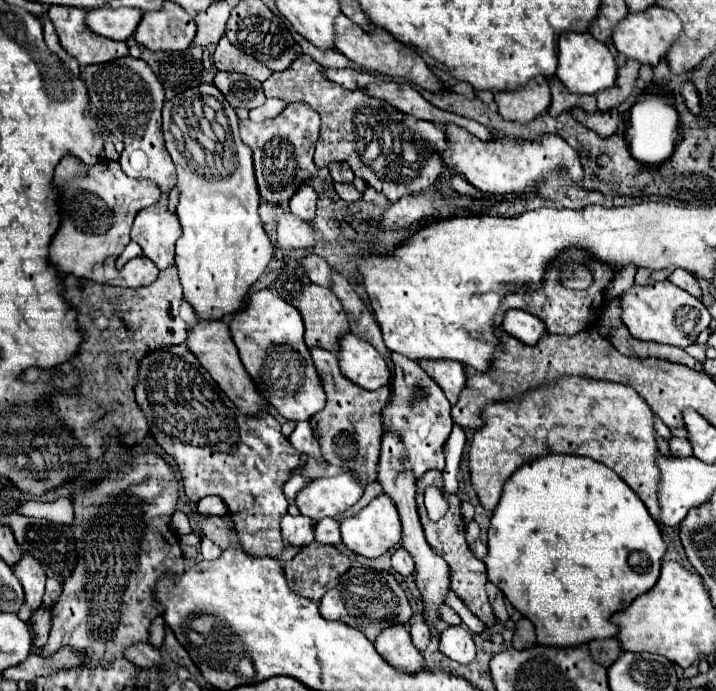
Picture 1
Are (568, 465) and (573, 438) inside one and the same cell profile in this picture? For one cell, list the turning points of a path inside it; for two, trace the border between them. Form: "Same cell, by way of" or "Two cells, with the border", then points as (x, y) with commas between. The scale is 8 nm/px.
Two cells, with the border (515, 473), (519, 468), (523, 467), (523, 464), (532, 462), (535, 458), (547, 456), (547, 454), (563, 453), (592, 458), (608, 466), (622, 478)

